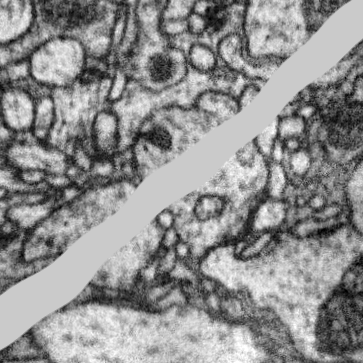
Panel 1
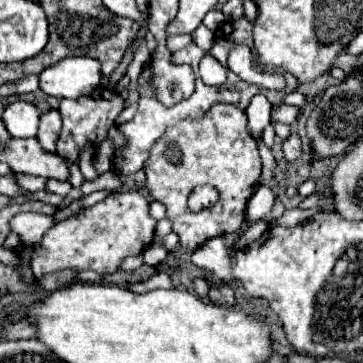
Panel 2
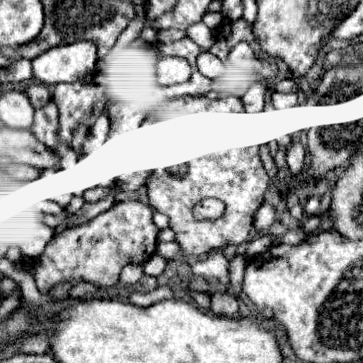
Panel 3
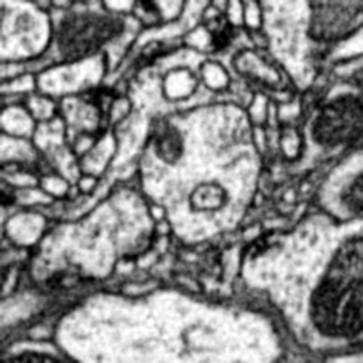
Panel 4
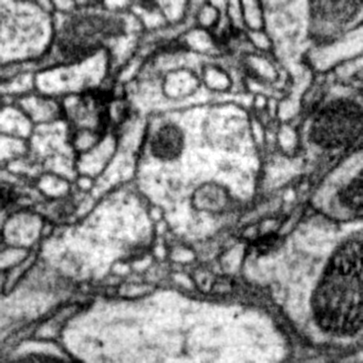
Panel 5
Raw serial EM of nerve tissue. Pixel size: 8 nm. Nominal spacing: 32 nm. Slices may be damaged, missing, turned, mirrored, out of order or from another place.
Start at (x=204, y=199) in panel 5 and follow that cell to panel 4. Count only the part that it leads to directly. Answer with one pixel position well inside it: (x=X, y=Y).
(x=206, y=197)

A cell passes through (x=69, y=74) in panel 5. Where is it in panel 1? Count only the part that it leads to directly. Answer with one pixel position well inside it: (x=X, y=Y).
(x=61, y=61)

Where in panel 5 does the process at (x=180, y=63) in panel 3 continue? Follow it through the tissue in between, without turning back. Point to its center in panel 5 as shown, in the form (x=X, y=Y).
(x=177, y=85)

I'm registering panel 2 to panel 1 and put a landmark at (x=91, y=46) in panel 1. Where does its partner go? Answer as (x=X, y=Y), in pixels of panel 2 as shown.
(x=104, y=63)

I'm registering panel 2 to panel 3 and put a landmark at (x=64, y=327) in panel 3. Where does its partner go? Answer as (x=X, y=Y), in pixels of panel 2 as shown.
(x=59, y=313)

